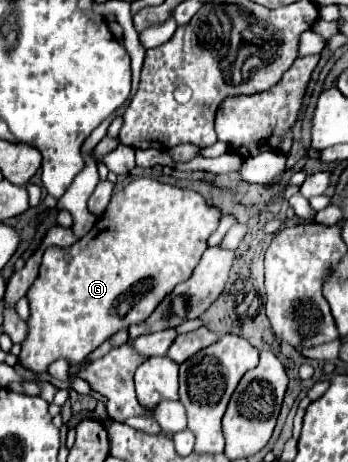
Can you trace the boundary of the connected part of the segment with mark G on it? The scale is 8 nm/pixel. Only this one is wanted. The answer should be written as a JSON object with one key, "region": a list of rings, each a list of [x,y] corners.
{"region":[[[137,178],[117,192],[107,206],[107,216],[97,220],[89,234],[69,246],[69,250],[49,248],[45,252],[39,276],[27,292],[31,316],[27,320],[29,334],[19,354],[23,368],[39,374],[59,358],[65,358],[71,366],[79,366],[89,352],[115,332],[129,328],[133,322],[143,322],[155,310],[157,302],[195,270],[201,254],[207,250],[207,238],[219,226],[219,218],[219,210],[209,208],[201,194],[149,178]]]}

